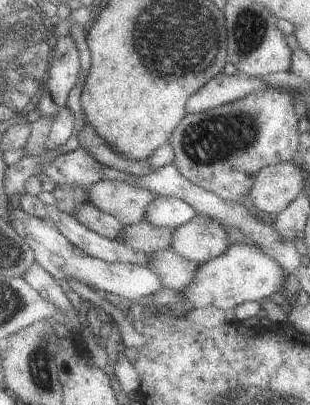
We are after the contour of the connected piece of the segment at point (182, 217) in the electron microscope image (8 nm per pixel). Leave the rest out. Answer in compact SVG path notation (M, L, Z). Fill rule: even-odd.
M157 196L145 211L145 219L149 225L174 229L190 221L196 212L189 203L172 196Z

